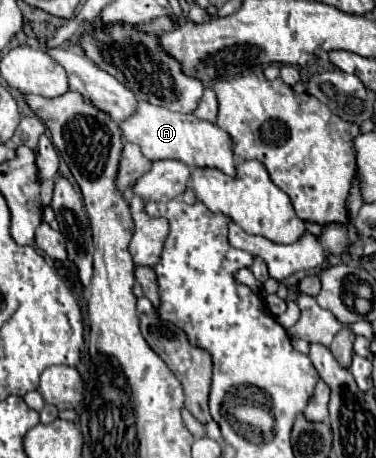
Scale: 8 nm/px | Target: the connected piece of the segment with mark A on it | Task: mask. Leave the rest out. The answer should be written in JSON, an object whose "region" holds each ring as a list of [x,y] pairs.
{"region":[[[137,101],[137,109],[133,115],[129,115],[125,121],[119,123],[121,135],[125,141],[135,143],[141,147],[141,153],[149,161],[159,159],[177,159],[183,161],[189,167],[215,167],[221,169],[225,175],[235,173],[235,155],[233,155],[233,143],[229,141],[229,135],[219,129],[217,125],[209,121],[201,121],[195,115],[185,113],[173,113],[165,107],[151,105],[149,101]]]}

